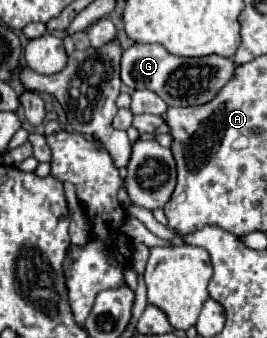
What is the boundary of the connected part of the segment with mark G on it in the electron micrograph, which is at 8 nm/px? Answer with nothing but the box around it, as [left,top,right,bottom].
[121,44,237,106]

